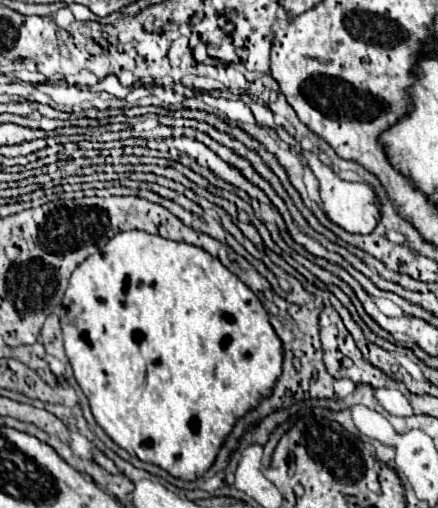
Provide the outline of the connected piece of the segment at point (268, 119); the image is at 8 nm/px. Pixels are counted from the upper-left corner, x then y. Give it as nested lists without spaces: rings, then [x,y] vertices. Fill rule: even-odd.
[[[242,93],[240,95],[240,99],[252,109],[252,113],[254,113],[254,117],[256,117],[256,121],[260,123],[260,125],[268,125],[268,127],[274,127],[276,131],[280,131],[278,127],[276,127],[276,123],[274,123],[274,113],[264,105],[264,103],[258,103],[258,101],[254,101],[250,95],[246,95],[246,93]]]

